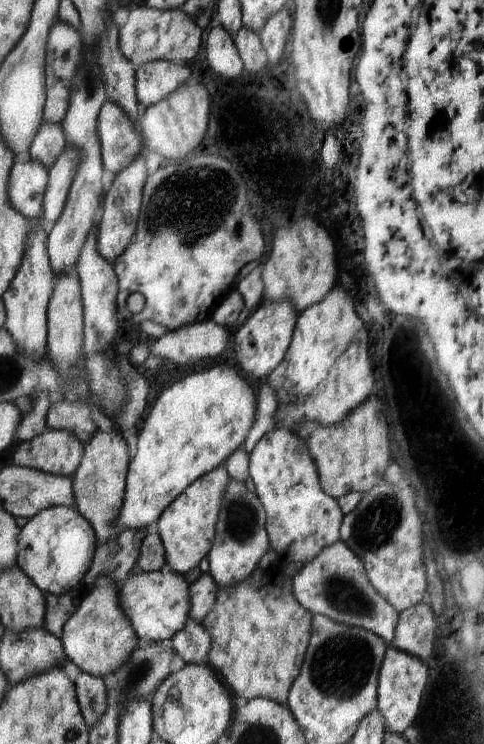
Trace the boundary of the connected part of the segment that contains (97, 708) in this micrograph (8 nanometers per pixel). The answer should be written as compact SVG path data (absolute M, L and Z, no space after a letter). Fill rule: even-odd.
M82 671L74 678L74 686L82 716L89 728L92 728L106 710L108 680Z

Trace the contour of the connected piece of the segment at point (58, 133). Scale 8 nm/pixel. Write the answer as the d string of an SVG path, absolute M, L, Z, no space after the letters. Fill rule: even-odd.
M46 122L41 125L37 136L34 136L34 142L30 144L30 150L28 150L28 157L49 169L65 148L66 141L60 123Z

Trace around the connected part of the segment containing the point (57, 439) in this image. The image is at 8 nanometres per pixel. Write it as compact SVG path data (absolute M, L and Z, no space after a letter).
M47 429L31 440L18 441L12 451L14 465L59 476L74 476L83 456L80 440L68 430Z

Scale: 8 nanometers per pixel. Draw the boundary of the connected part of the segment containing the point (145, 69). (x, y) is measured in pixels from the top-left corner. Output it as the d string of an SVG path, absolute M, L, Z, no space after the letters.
M155 59L135 69L135 90L141 108L164 100L178 86L186 83L190 70L186 64Z

